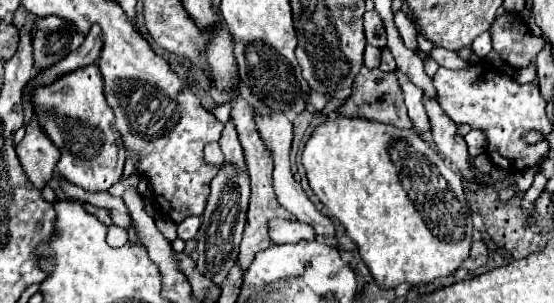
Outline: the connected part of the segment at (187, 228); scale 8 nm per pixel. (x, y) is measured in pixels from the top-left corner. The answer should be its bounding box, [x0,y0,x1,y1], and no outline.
[179,216,201,240]

